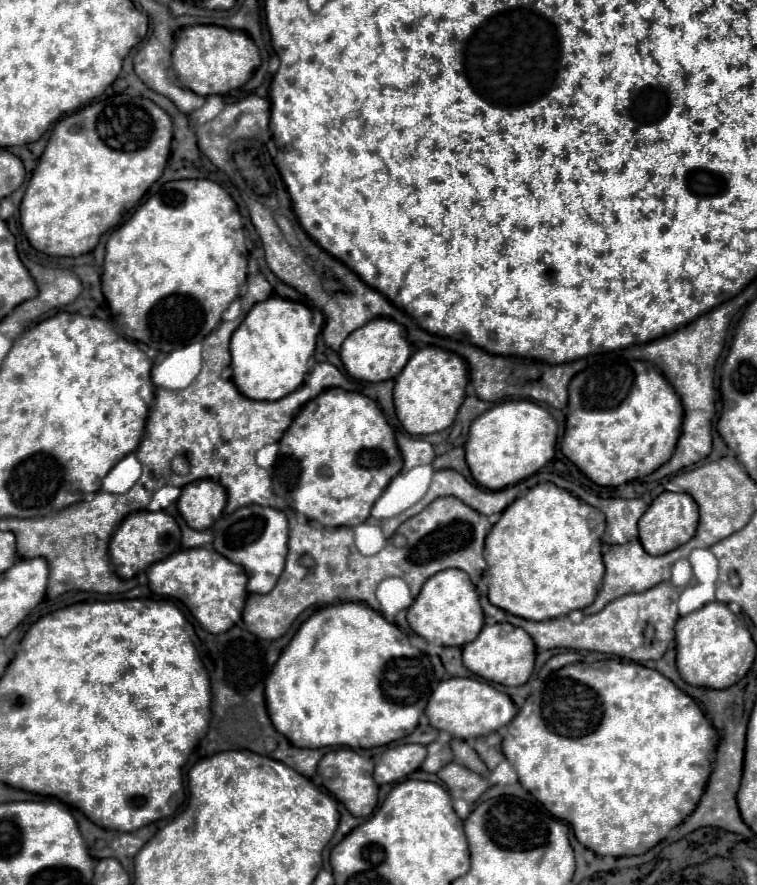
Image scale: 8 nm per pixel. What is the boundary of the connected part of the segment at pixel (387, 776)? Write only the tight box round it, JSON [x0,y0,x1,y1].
[374,744,426,784]

